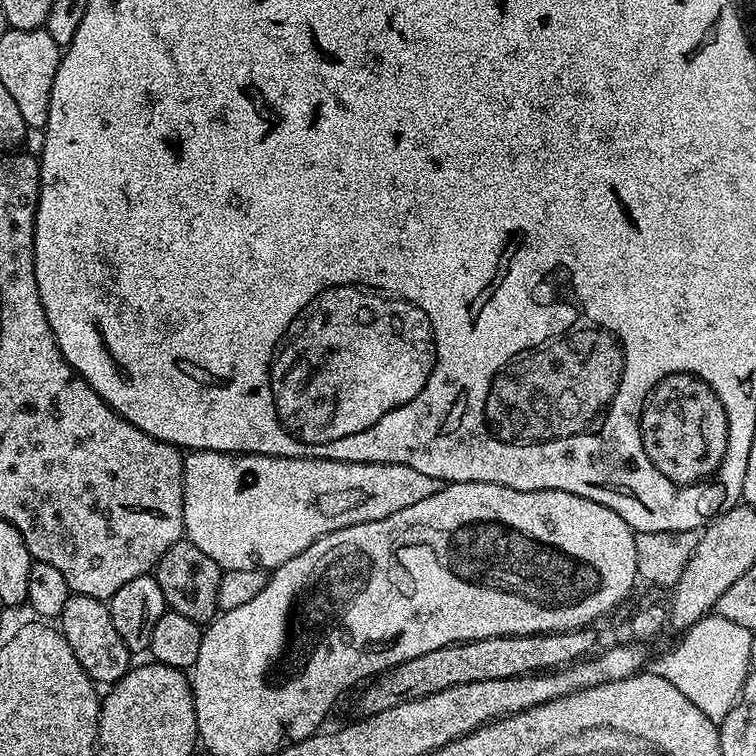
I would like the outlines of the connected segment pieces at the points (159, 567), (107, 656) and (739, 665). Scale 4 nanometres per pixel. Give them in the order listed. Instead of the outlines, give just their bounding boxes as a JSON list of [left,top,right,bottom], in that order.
[[154,538,222,626],[58,595,130,686],[654,614,753,721]]

